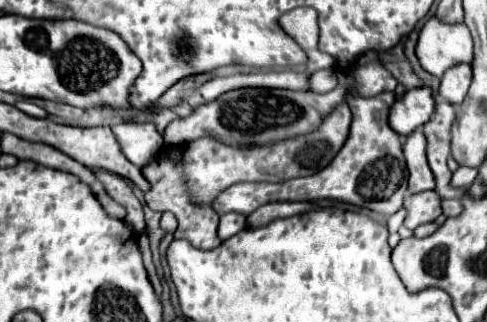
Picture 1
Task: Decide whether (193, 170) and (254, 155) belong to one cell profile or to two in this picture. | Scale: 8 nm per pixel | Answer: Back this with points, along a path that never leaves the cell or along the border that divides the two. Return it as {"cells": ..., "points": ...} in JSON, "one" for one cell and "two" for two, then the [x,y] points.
{"cells":"one","points":[[236,172]]}

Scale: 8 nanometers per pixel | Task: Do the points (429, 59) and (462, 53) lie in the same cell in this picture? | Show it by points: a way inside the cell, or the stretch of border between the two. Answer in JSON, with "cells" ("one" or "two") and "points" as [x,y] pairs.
{"cells":"one","points":[[435,45]]}

